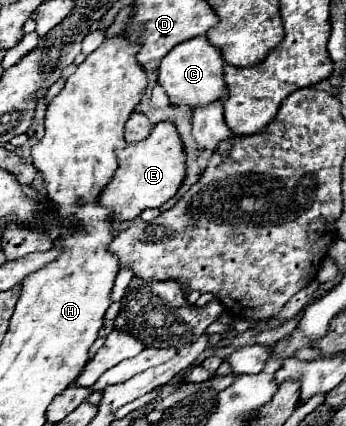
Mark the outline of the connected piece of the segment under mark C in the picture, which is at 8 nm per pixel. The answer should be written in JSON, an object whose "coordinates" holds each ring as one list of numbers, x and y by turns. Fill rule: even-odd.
{"coordinates":[[199,36,189,42,181,42,179,46,175,46,175,50,171,50,171,54,167,54,167,58,161,60,159,84,167,92,173,106,181,104,189,108,207,106,209,102,217,102,227,96,227,86,223,82,223,68,225,62,219,50,215,50,215,46,211,46,211,42,205,36]]}

